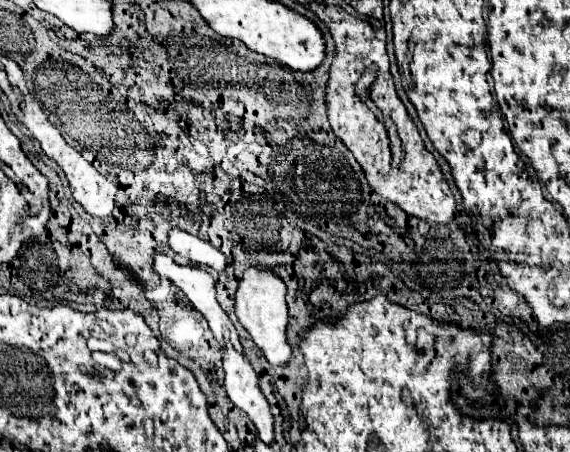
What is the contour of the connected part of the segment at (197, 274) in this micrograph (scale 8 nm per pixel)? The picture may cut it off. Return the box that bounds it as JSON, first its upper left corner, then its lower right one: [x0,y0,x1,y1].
[152,253,242,351]

